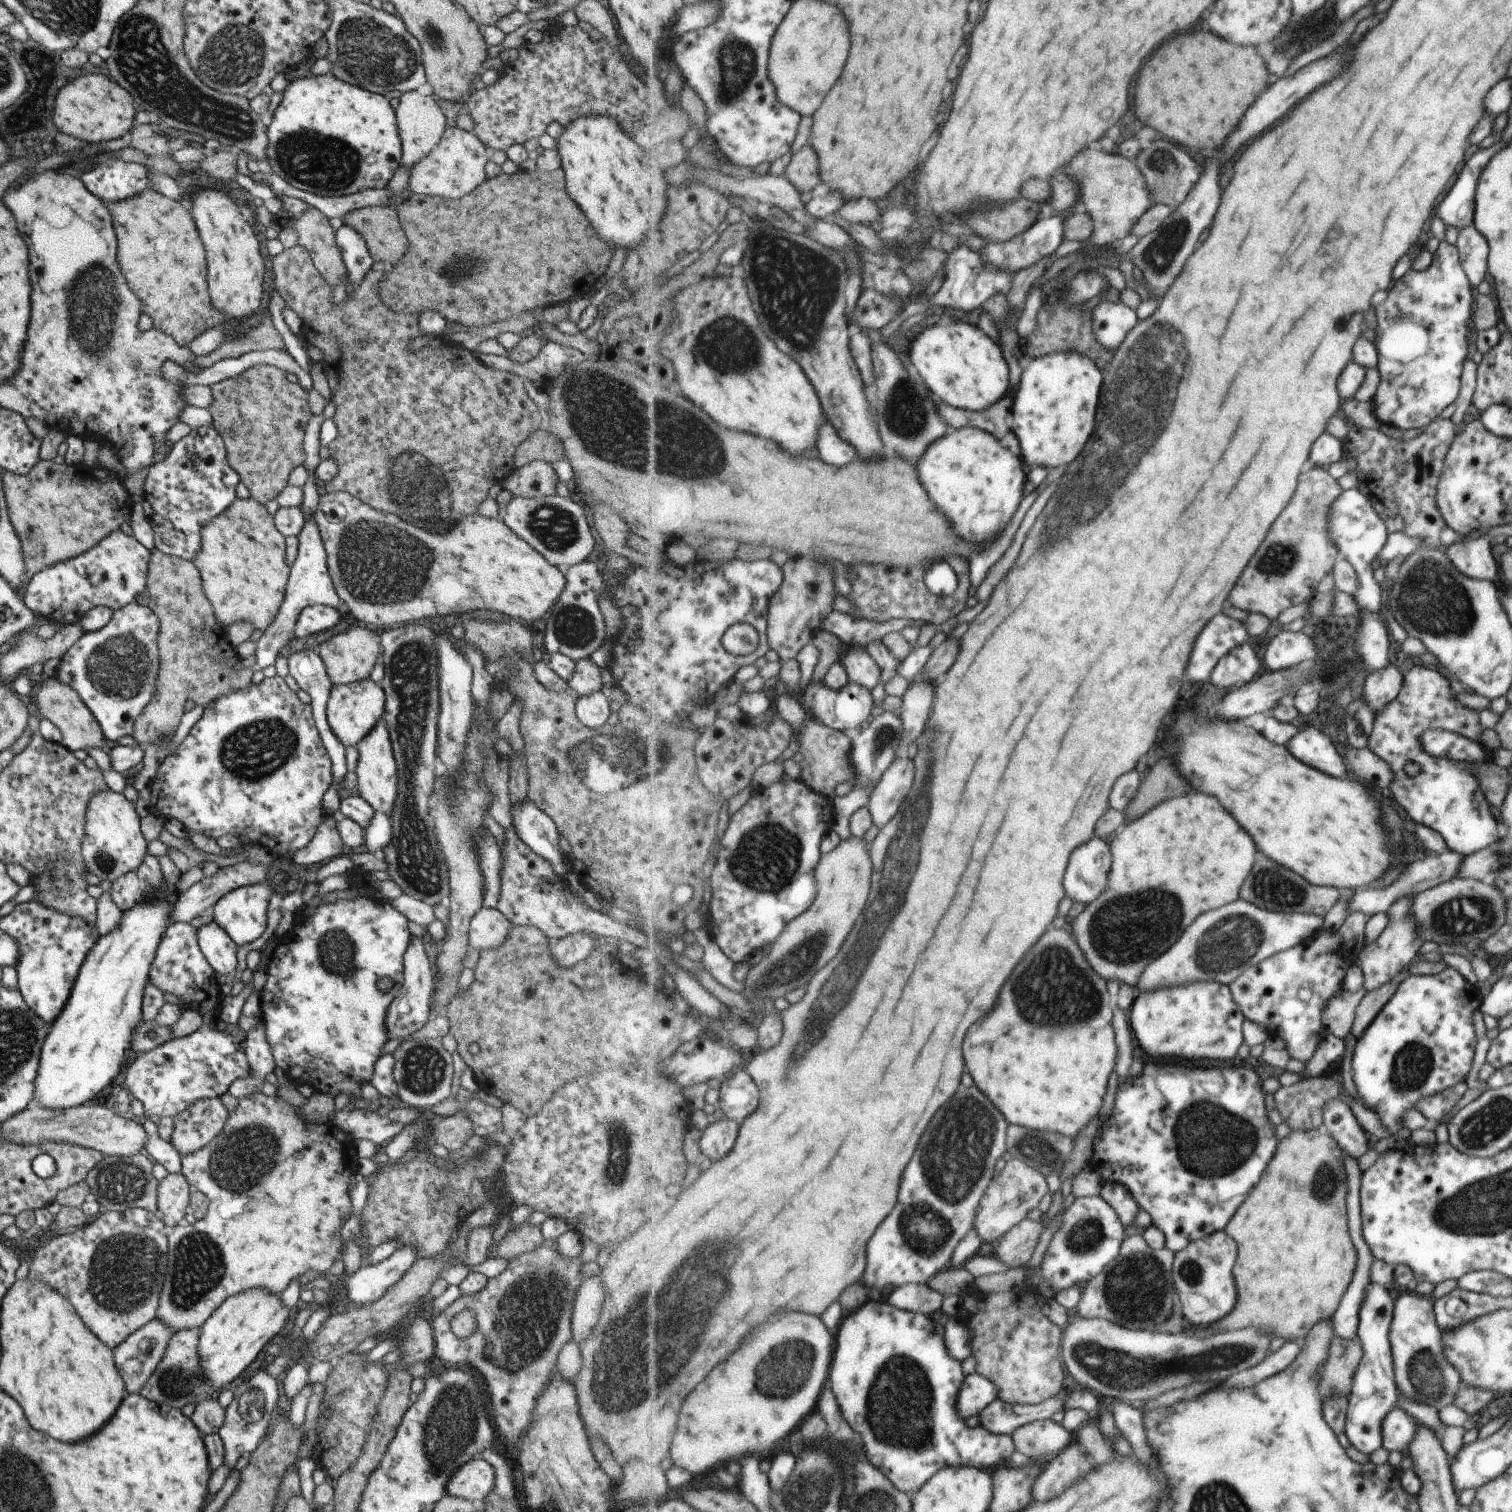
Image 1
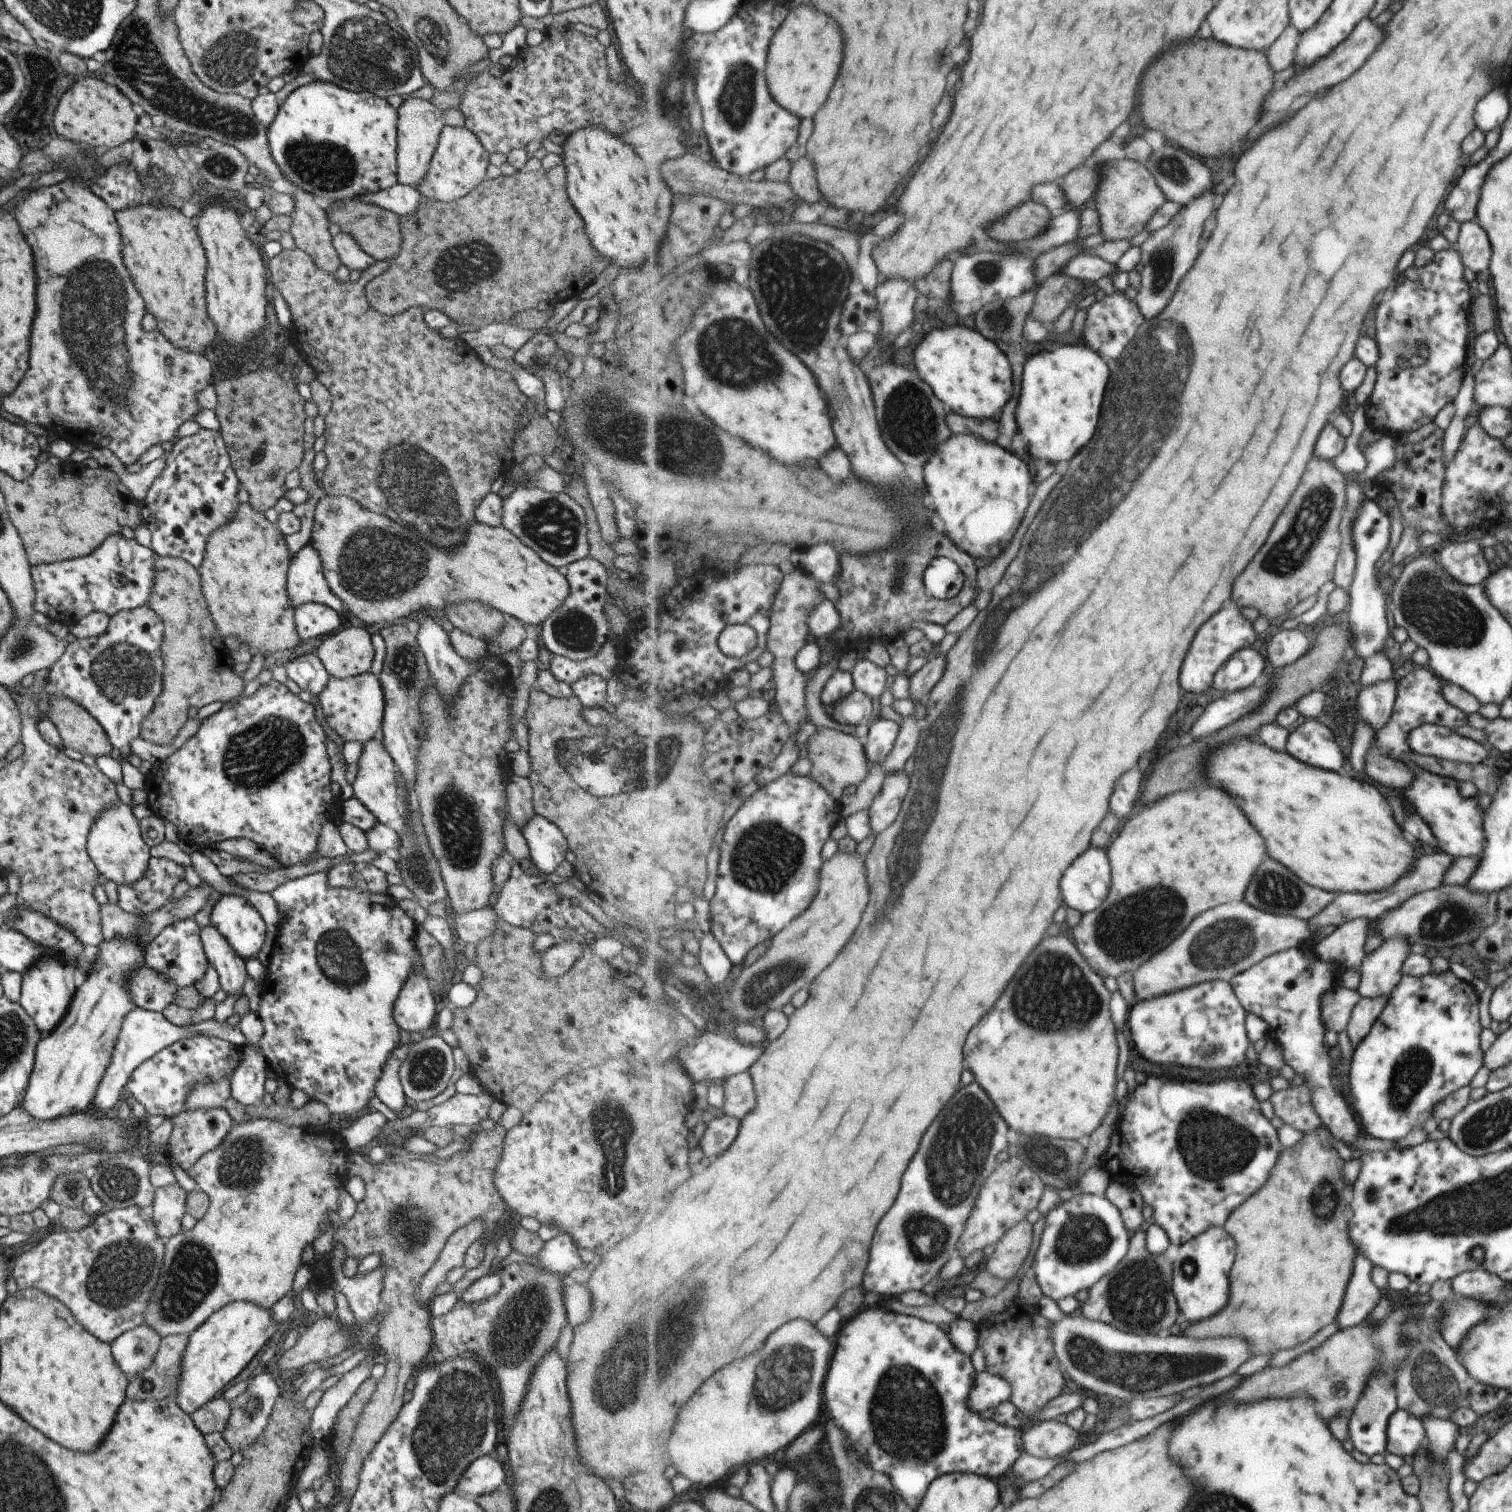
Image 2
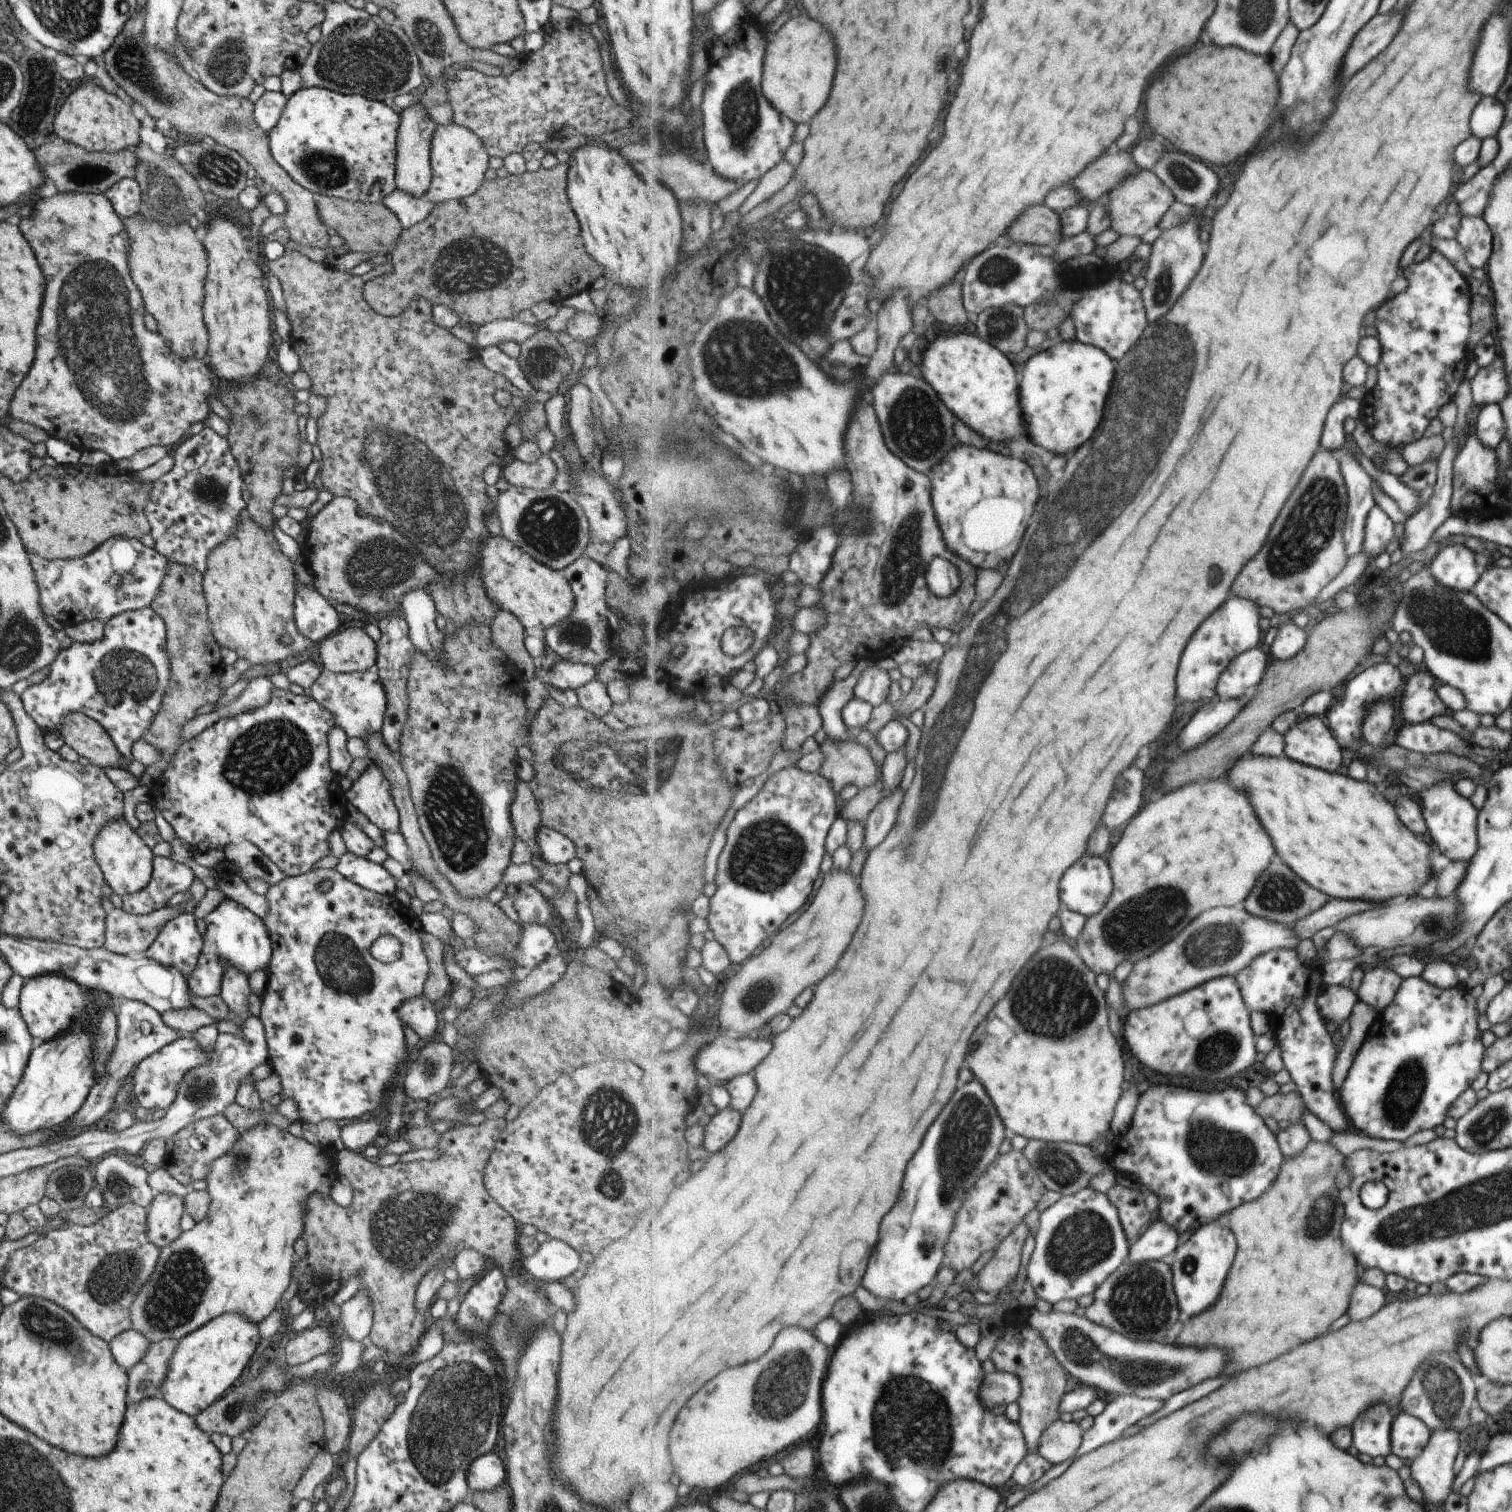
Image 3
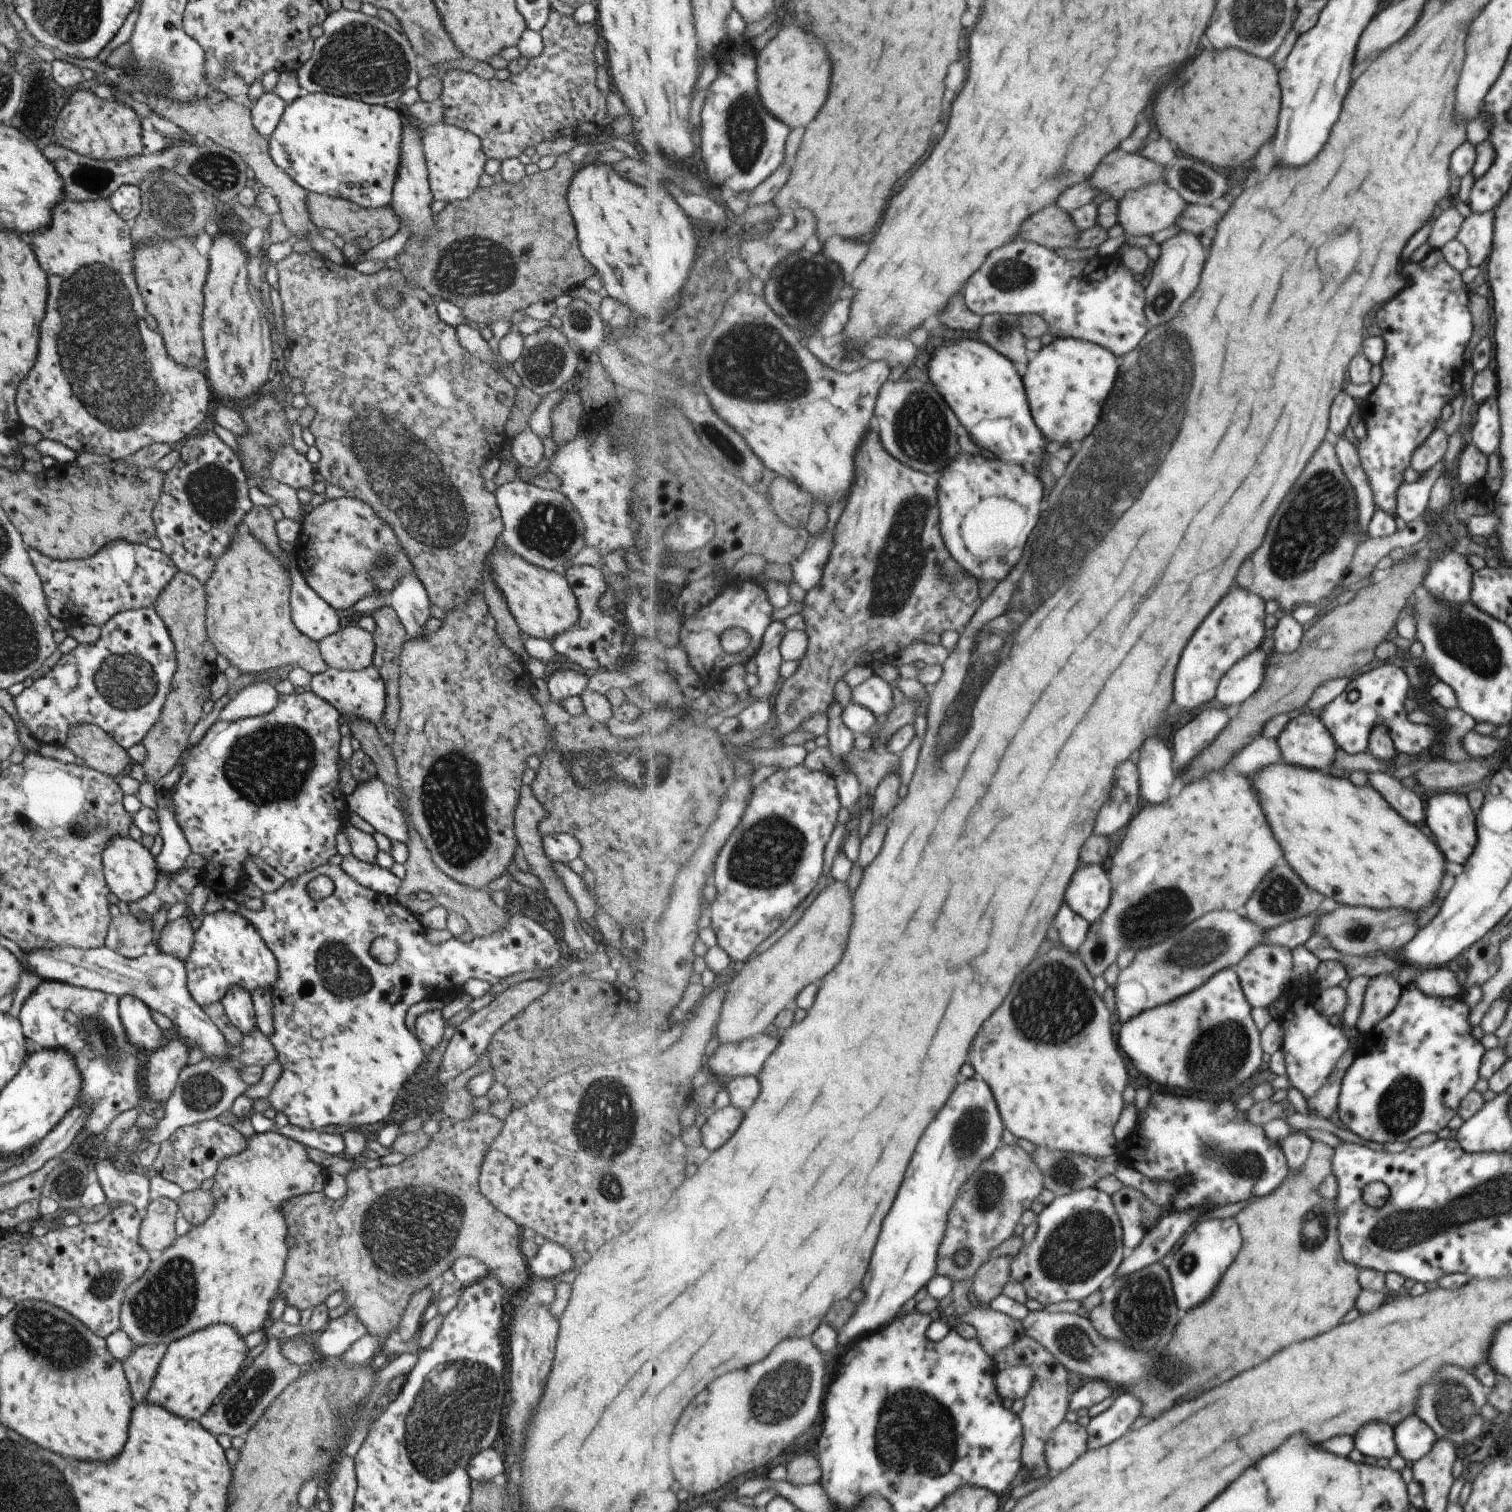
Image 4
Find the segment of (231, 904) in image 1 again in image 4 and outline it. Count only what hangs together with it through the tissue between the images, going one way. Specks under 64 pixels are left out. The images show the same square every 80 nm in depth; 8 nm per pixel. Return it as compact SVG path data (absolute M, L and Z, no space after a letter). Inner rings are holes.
M225 907L203 914L201 926L193 933L191 952L184 967L188 993L200 1007L220 1001L233 985L242 986L249 992L256 988L270 992L270 986L276 979L276 960L258 930L237 911L228 911Z

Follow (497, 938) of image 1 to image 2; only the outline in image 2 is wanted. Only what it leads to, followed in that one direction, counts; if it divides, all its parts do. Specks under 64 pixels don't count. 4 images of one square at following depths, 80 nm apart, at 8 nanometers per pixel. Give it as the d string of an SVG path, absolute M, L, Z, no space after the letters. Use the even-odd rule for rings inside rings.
M486 909L473 910L471 912L449 917L453 933L456 933L463 942L477 942L490 936L492 930L497 930L497 916L492 917Z

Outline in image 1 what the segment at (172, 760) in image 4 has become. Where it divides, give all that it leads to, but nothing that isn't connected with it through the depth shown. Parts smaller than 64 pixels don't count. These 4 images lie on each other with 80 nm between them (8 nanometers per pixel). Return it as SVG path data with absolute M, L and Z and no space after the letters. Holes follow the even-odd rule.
M181 559L181 568L173 568L173 572L149 572L146 574L146 588L149 602L147 607L158 620L156 645L158 652L158 669L155 677L154 689L149 702L137 715L129 736L142 747L146 743L154 744L163 735L169 738L179 724L183 714L183 704L191 700L197 706L208 705L221 695L243 688L251 682L253 673L249 667L241 664L241 659L235 653L230 642L227 642L225 631L214 617L211 605L202 591L198 568L188 560Z

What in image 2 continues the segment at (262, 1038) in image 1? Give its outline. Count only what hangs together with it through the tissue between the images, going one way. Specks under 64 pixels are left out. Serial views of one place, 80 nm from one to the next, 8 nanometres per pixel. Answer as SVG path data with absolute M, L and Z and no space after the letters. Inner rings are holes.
M244 1043L240 1050L242 1059L230 1076L230 1097L243 1106L259 1104L264 1094L264 1082L269 1066L263 1051L258 1051L253 1045Z

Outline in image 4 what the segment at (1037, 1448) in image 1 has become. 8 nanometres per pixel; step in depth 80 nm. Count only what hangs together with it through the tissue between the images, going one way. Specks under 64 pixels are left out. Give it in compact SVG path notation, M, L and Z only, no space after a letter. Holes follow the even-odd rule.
M1063 1421L1046 1444L1046 1462L1056 1475L1069 1468L1088 1451L1088 1430L1078 1423Z

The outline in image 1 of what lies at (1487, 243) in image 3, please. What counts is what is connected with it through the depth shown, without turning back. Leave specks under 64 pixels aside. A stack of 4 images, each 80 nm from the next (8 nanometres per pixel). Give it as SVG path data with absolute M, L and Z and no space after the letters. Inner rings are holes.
M1465 226L1458 230L1457 238L1452 243L1457 249L1458 258L1461 260L1462 269L1470 279L1472 287L1475 287L1485 276L1487 258L1487 243L1485 238L1471 226Z

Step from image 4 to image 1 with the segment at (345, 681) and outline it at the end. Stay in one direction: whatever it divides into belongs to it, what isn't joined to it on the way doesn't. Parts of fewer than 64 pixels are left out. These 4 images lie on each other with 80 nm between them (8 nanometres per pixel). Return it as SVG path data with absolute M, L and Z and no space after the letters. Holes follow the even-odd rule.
M369 678L346 685L331 685L324 713L327 724L335 738L346 746L353 746L370 732L371 727L378 721L384 711L384 694L379 683Z

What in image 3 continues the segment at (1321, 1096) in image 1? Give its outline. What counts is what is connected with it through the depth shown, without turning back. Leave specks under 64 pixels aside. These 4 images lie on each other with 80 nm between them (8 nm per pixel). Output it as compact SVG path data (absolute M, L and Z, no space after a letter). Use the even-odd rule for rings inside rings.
M1291 1092L1286 1094L1277 1093L1266 1097L1256 1107L1256 1111L1263 1117L1270 1116L1275 1120L1289 1120L1293 1125L1303 1124L1303 1112L1307 1109L1302 1094Z

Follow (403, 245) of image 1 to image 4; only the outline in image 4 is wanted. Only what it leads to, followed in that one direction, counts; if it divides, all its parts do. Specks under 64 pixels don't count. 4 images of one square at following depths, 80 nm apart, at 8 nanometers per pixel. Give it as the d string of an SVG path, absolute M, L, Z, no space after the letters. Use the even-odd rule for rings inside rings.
M317 193L306 194L306 209L308 218L317 228L333 230L336 236L340 236L343 242L347 242L365 251L379 244L385 238L393 236L399 227L398 218L392 208L382 206L379 209L364 209L347 199L341 197L330 197Z

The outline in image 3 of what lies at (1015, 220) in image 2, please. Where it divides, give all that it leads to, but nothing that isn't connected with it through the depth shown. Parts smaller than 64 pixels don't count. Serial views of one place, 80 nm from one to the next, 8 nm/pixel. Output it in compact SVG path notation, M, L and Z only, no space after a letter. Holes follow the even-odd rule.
M1048 206L1027 208L1017 222L1013 222L1007 232L1007 239L1015 243L1057 246L1065 237L1062 236L1062 219L1058 212Z

